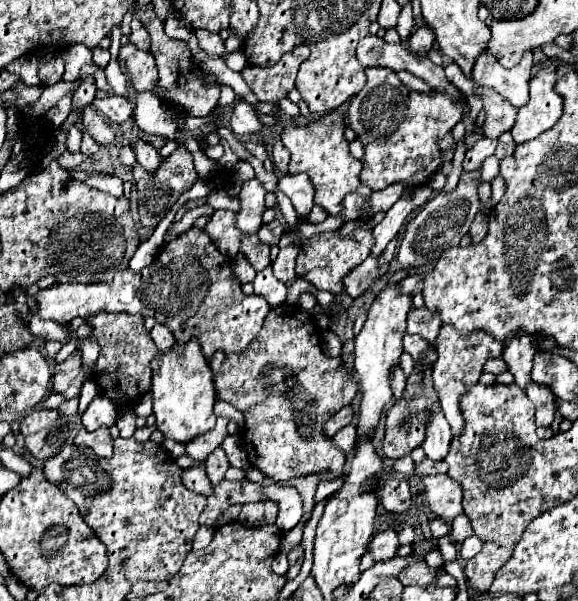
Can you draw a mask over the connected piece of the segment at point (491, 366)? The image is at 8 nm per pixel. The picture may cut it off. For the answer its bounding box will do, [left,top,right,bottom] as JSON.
[483,357,508,375]

